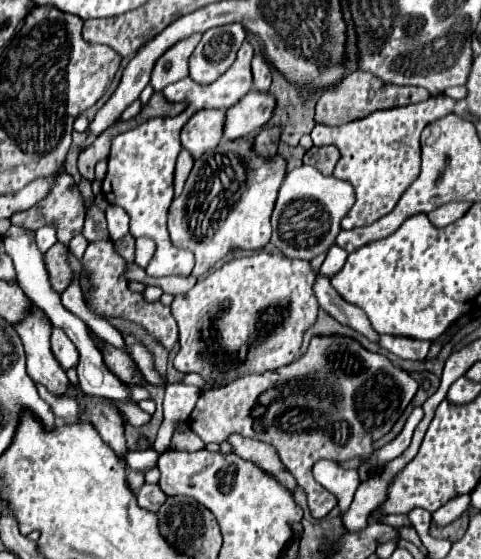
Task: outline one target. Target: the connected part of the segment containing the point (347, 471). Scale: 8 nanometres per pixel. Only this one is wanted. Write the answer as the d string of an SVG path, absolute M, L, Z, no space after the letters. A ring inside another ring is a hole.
M322 460L320 464L314 464L312 472L314 472L314 478L338 498L338 508L344 512L350 506L352 496L360 484L358 470L356 468L342 468L336 462Z

